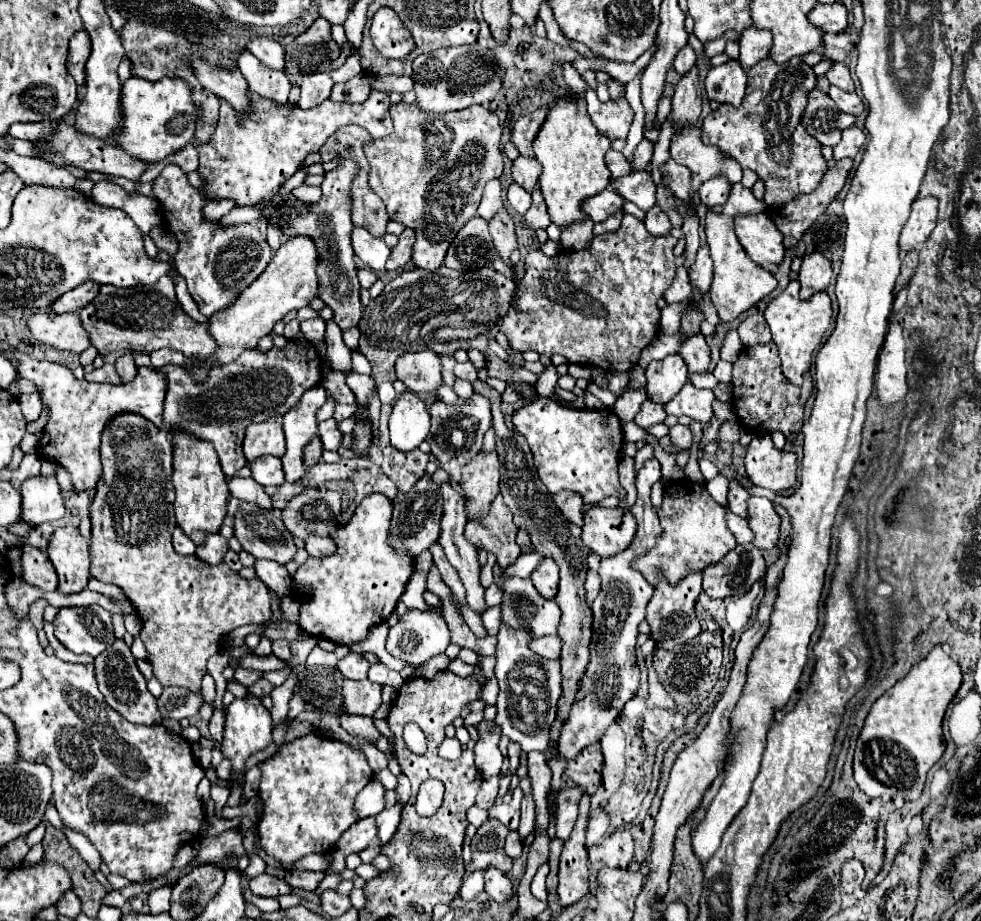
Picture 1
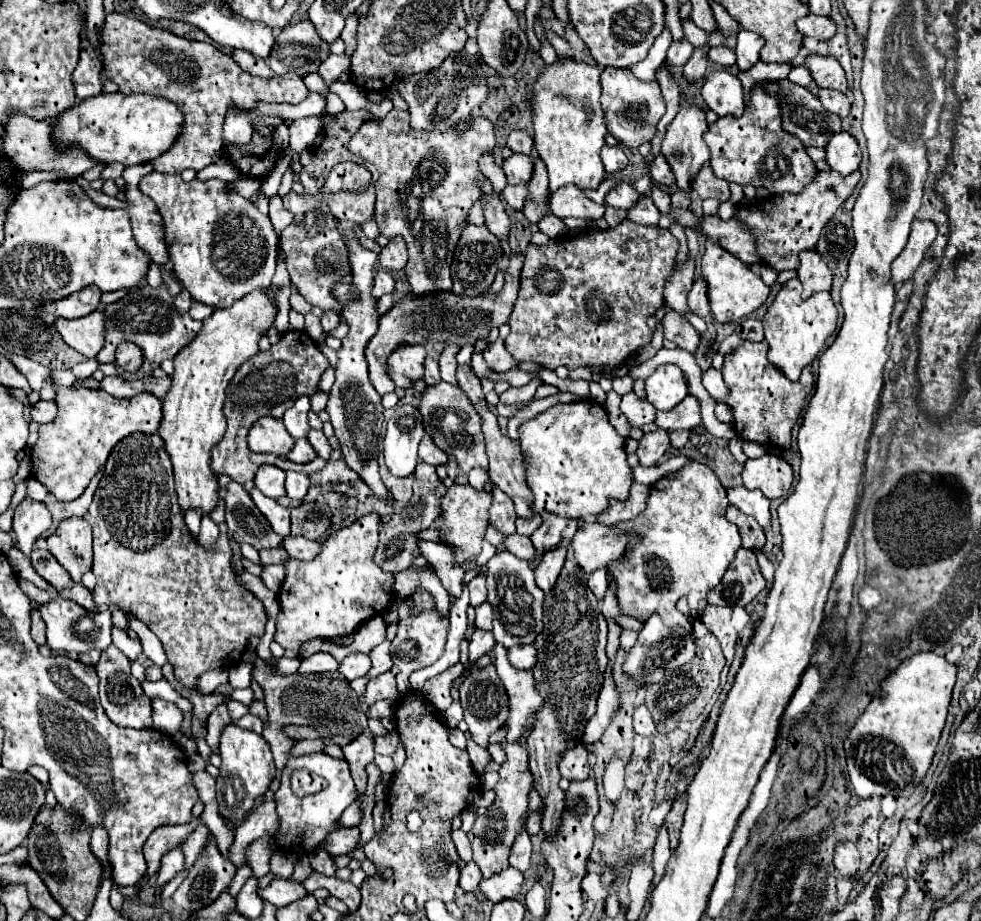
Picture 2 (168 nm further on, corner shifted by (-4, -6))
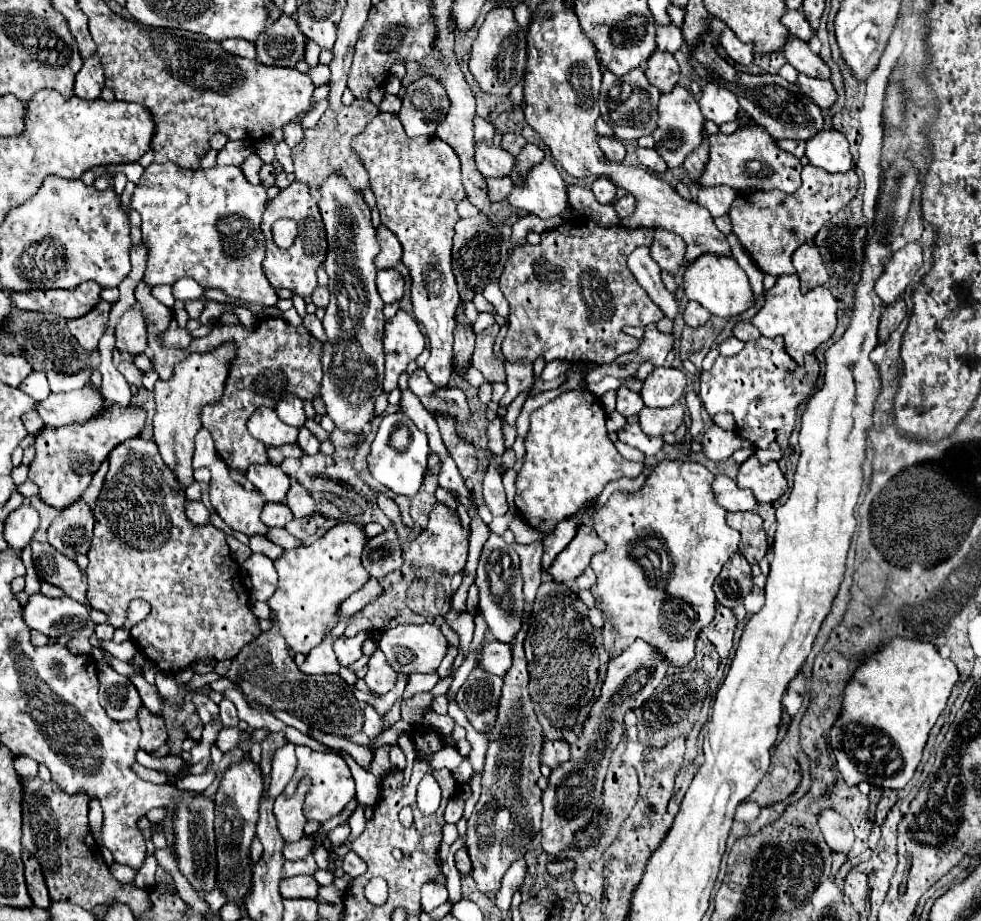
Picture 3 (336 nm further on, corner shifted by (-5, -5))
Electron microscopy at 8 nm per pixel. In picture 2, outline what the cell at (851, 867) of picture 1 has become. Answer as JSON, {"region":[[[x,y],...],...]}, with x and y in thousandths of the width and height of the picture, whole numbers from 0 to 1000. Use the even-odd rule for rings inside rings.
{"region":[[[856,914],[850,921],[850,940],[858,951],[864,951],[864,953],[871,953],[875,949],[877,925],[871,919],[871,914]]]}

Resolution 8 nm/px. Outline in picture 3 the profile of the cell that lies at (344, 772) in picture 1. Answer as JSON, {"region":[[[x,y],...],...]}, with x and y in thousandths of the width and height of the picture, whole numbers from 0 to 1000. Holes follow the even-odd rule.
{"region":[[[303,811],[303,824],[305,824],[305,831],[303,831],[303,837],[299,841],[299,846],[293,850],[288,863],[291,865],[299,865],[299,859],[303,857],[303,850],[309,841],[315,841],[317,848],[319,848],[319,855],[317,859],[313,861],[311,865],[311,872],[309,872],[309,885],[313,889],[321,889],[321,891],[333,891],[337,889],[339,885],[348,883],[350,876],[360,868],[362,863],[362,848],[358,844],[358,837],[354,833],[354,828],[341,820],[341,818],[325,818],[325,815],[319,815],[315,811]]]}

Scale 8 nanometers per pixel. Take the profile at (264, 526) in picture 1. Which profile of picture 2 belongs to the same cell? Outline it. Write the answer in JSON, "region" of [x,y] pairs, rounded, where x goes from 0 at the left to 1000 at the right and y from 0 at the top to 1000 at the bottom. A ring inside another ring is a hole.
{"region":[[[234,523],[230,528],[228,547],[232,575],[243,591],[251,588],[261,593],[261,597],[287,593],[287,584],[273,571],[273,565],[261,552],[253,532],[247,526]]]}

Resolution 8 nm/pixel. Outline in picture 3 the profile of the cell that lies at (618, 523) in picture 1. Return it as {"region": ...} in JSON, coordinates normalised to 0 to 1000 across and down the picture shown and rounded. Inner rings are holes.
{"region":[[[592,570],[592,574],[588,574],[588,581],[584,583],[584,587],[564,609],[564,613],[560,618],[562,626],[572,633],[586,631],[600,616],[602,605],[607,600],[613,600],[613,596],[617,596],[617,587],[613,587],[609,583],[609,579],[607,579],[607,574],[602,574],[602,570]]]}

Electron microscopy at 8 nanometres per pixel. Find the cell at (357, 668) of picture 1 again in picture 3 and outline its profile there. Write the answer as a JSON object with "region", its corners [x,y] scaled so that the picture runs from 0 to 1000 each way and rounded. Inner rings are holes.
{"region":[[[368,685],[362,689],[362,692],[348,692],[348,694],[344,694],[341,696],[341,709],[344,709],[344,716],[346,716],[346,720],[348,722],[352,722],[352,724],[356,724],[356,722],[360,722],[362,718],[366,718],[368,713],[370,713],[370,707],[368,707],[368,702],[370,702],[370,698],[372,698],[372,694],[376,692],[377,685]]]}

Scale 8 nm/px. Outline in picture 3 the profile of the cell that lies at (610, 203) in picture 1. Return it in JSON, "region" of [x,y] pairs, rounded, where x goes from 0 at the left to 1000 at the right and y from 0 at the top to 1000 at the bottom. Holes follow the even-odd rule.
{"region":[[[554,175],[543,181],[535,194],[535,201],[525,203],[517,220],[556,238],[582,225],[578,199],[562,175]]]}

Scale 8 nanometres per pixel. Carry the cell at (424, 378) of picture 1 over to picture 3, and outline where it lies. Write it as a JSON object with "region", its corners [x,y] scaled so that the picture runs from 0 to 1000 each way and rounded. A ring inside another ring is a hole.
{"region":[[[407,338],[399,349],[392,351],[390,379],[392,379],[392,425],[399,425],[405,422],[405,414],[409,405],[415,401],[415,396],[423,392],[433,379],[433,366],[427,359],[425,349],[413,338]]]}

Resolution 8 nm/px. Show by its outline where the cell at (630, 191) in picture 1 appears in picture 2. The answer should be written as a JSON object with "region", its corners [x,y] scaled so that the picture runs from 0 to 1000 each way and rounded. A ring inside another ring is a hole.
{"region":[[[630,198],[618,211],[618,221],[624,224],[624,226],[636,226],[636,228],[640,228],[640,224],[644,224],[644,219],[648,219],[648,215],[654,215],[654,213],[642,200]]]}

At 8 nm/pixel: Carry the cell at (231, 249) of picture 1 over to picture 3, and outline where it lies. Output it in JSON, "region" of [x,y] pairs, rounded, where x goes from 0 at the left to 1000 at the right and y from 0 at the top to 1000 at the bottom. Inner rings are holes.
{"region":[[[154,177],[134,214],[136,227],[140,227],[144,233],[146,262],[152,266],[152,281],[146,305],[156,312],[162,307],[176,309],[182,301],[195,301],[207,314],[223,314],[233,322],[278,333],[284,322],[274,309],[266,288],[270,281],[266,233],[270,231],[272,220],[272,205],[268,201],[256,201],[244,181],[219,179],[215,183],[187,183],[178,177]]]}

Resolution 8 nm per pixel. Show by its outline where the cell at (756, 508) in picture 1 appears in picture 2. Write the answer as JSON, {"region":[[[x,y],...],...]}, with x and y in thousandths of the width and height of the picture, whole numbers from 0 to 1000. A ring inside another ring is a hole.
{"region":[[[757,527],[740,531],[744,548],[750,549],[755,556],[771,560],[771,567],[781,575],[785,571],[785,543],[775,536],[775,532],[762,532]]]}

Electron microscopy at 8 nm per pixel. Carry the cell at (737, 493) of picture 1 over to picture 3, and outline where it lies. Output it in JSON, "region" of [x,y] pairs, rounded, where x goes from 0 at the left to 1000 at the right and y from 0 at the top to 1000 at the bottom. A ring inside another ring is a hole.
{"region":[[[741,557],[741,570],[755,579],[753,598],[761,605],[766,613],[780,605],[780,577],[778,566],[772,557]]]}

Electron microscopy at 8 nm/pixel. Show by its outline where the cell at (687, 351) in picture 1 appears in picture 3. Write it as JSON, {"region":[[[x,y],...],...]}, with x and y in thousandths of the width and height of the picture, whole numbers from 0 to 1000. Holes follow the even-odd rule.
{"region":[[[653,268],[647,270],[641,281],[639,281],[641,292],[645,294],[647,303],[651,305],[651,309],[660,316],[660,320],[664,322],[664,327],[668,327],[674,338],[678,340],[678,344],[682,344],[684,349],[692,342],[692,329],[688,327],[688,322],[678,314],[676,303],[674,303],[674,292],[672,288],[664,281],[662,277],[662,268]]]}

